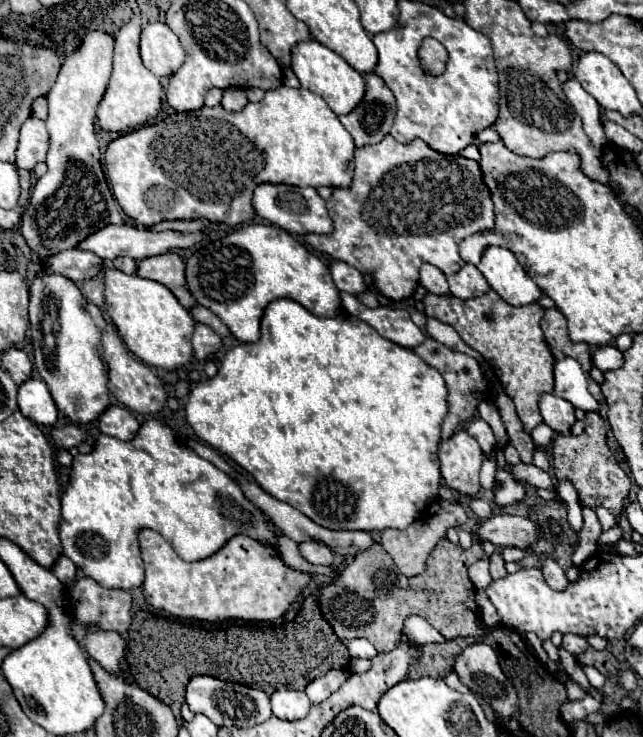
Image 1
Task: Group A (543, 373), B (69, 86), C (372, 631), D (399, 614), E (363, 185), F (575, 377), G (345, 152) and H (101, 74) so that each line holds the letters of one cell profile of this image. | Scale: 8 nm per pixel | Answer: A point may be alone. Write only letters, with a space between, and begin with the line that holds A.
A
B H
C D
E
F
G

